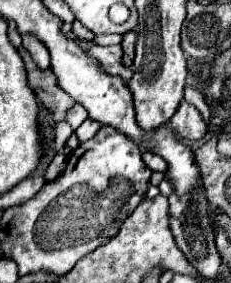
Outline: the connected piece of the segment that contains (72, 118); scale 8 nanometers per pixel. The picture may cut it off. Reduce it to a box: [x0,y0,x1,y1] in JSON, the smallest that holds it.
[66,103,88,131]

